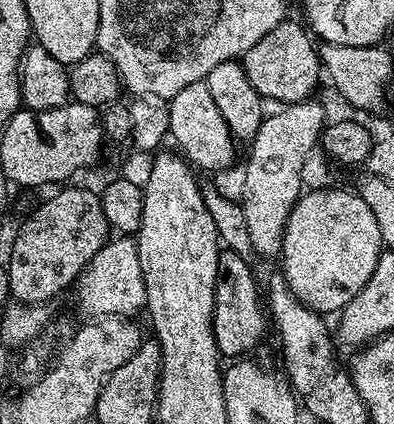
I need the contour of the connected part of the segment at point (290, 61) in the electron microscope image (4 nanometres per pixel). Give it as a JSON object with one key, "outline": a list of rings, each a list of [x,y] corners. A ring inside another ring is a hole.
{"outline":[[[284,21],[277,25],[277,29],[271,29],[253,45],[241,57],[241,64],[245,77],[249,79],[249,85],[265,101],[276,99],[279,105],[290,103],[302,103],[312,94],[315,82],[321,75],[319,52],[308,28],[302,22],[291,23]]]}

